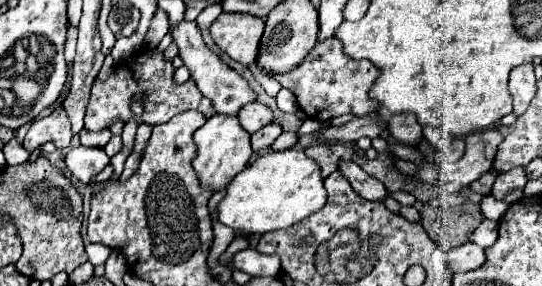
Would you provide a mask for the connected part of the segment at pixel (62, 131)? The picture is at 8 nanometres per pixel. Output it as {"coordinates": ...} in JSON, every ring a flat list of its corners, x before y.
{"coordinates":[[64,109,54,111,48,117,38,117,30,125,22,145,28,151,34,151,48,141,52,141,56,145,56,149,64,149,64,147,70,145,72,129,70,129,70,121,68,121,68,115,66,115]]}

